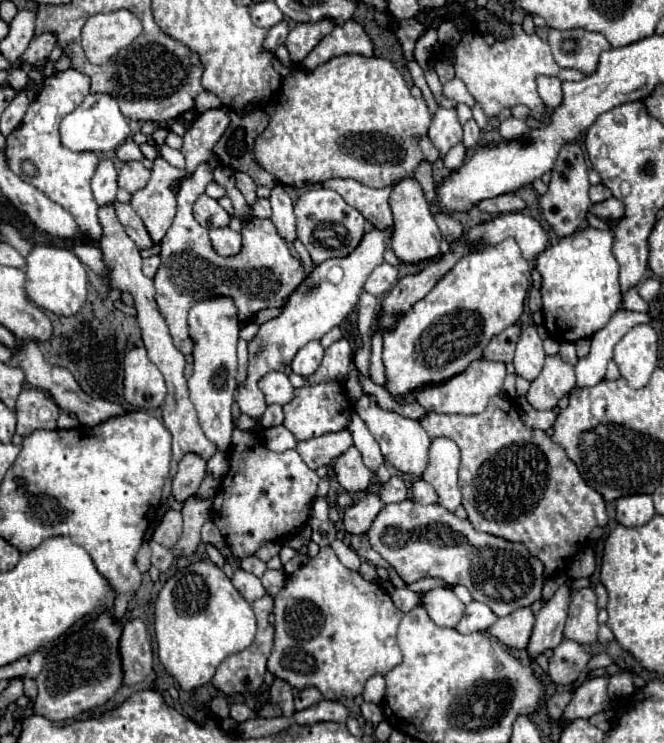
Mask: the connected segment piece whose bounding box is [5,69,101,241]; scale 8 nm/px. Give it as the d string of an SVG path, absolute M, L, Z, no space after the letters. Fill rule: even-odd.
M67 69L63 73L57 73L53 77L45 79L45 87L27 109L21 125L7 137L7 163L11 165L11 171L21 177L23 181L37 187L41 193L45 193L53 203L67 209L77 227L79 233L91 241L101 239L101 225L97 221L97 205L91 193L91 177L99 165L99 157L95 153L75 153L61 145L59 141L59 121L71 113L75 107L81 105L85 95L89 93L89 77Z

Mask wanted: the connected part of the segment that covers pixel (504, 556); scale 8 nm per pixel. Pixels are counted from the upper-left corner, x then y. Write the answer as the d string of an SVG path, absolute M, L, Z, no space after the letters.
M413 499L385 505L375 517L371 529L367 531L371 547L397 571L405 583L419 581L423 577L439 577L451 585L463 585L471 591L475 601L487 603L495 615L503 617L519 607L533 605L541 597L543 589L543 563L533 557L523 543L513 543L503 537L475 531L469 519L459 519L455 513L441 505L421 505Z

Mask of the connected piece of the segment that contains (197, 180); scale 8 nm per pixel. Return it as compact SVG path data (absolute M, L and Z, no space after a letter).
M203 163L191 177L181 183L177 193L177 215L165 239L161 241L161 265L155 275L157 311L165 319L173 343L183 355L189 355L193 351L187 313L195 303L215 297L231 297L237 307L237 319L241 323L247 323L261 309L281 307L305 279L301 261L291 253L291 247L275 233L275 225L271 225L269 219L241 222L242 243L239 255L221 257L215 253L215 249L211 249L209 229L201 227L193 217L193 203L199 195L205 193L209 181L213 181L213 171L207 167L207 163Z

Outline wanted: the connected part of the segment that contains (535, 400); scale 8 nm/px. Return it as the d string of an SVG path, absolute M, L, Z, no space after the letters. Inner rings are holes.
M559 355L547 357L543 371L531 381L527 401L535 409L553 409L557 401L575 389L575 367L565 363Z

